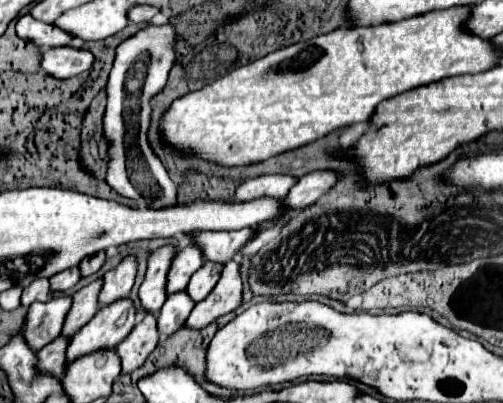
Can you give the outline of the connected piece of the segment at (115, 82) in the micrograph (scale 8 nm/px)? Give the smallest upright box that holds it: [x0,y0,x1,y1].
[105,24,177,206]

